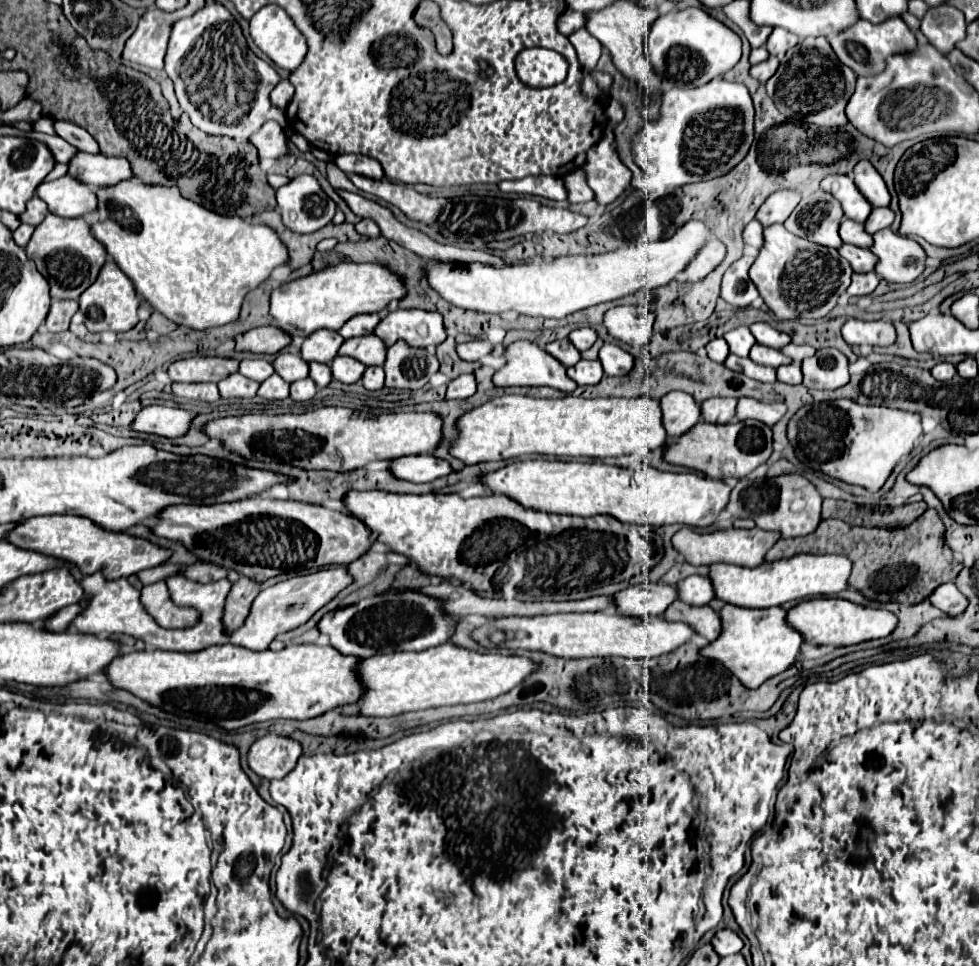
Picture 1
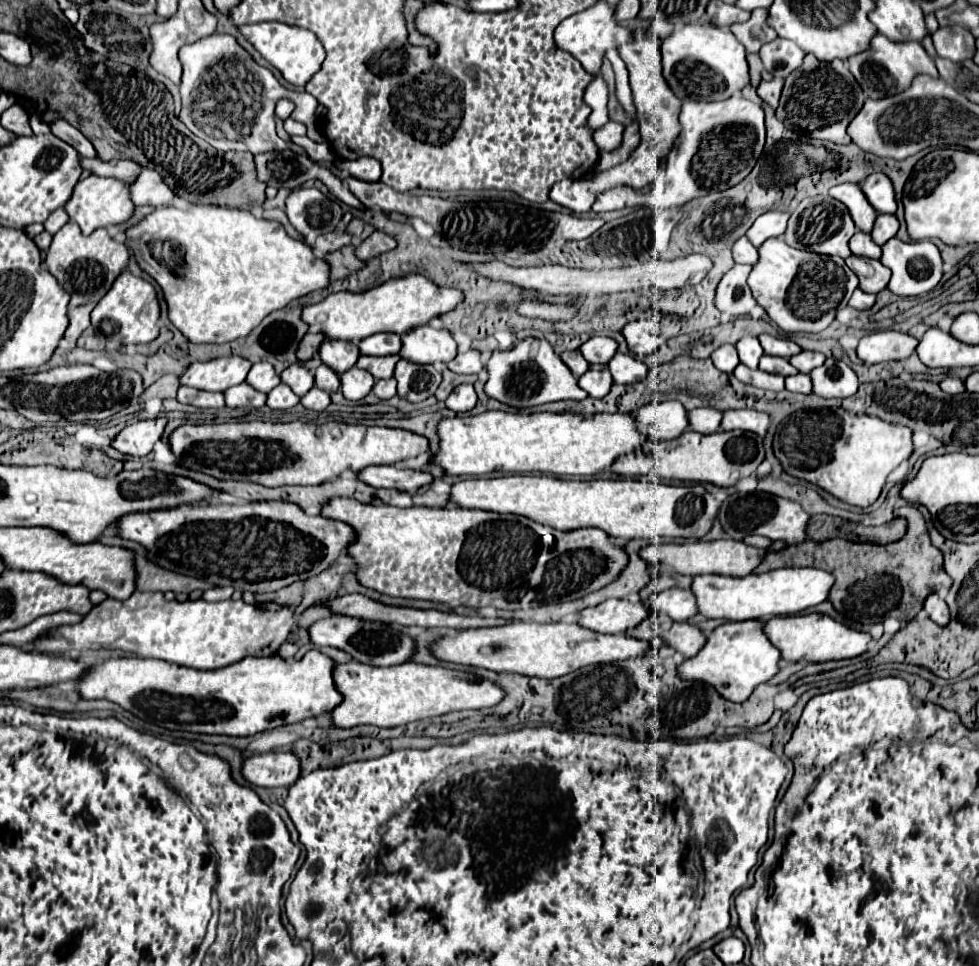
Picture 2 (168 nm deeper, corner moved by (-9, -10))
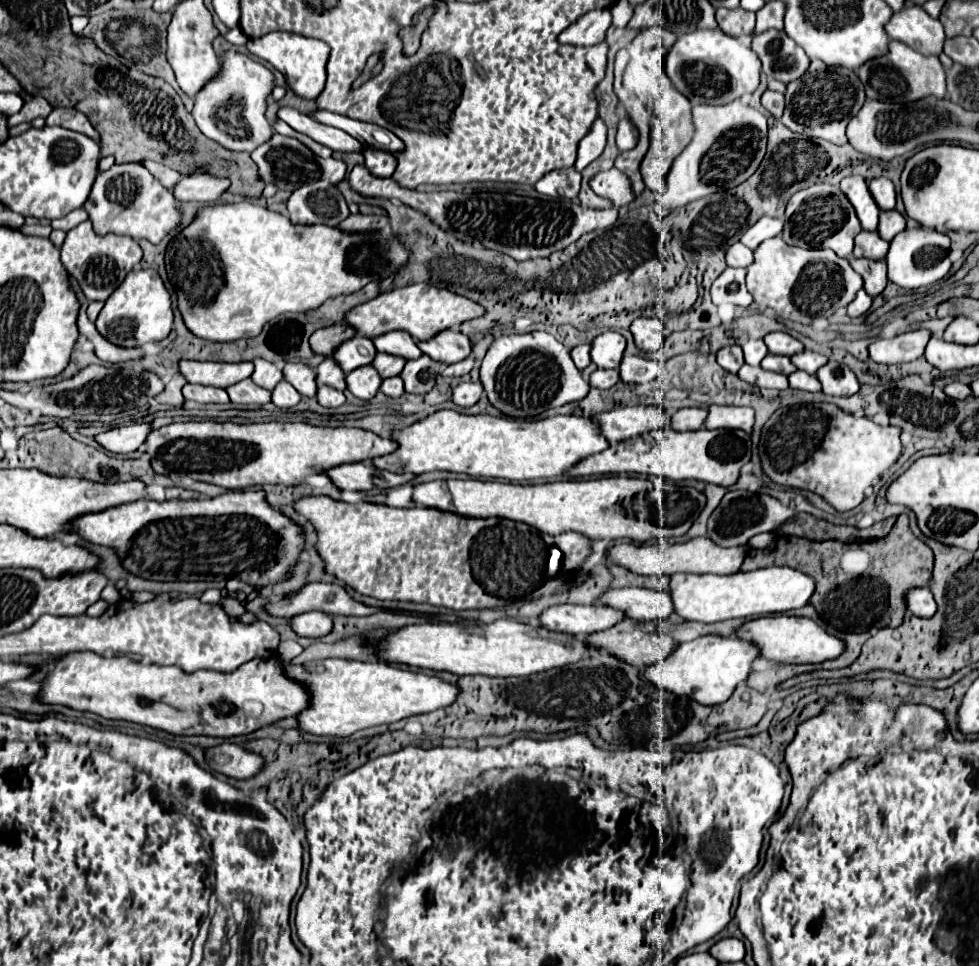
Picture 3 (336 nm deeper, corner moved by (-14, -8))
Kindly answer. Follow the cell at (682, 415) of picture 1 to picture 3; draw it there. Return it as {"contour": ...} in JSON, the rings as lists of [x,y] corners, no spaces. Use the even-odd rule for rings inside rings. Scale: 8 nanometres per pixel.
{"contour":[[[624,407],[614,409],[612,413],[598,413],[590,419],[596,421],[602,437],[606,437],[610,443],[626,441],[630,437],[638,437],[640,433],[668,427],[668,415],[658,407]]]}

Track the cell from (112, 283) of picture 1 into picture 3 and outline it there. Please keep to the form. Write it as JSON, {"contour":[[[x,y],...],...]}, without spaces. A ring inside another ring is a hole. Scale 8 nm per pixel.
{"contour":[[[134,269],[126,275],[122,285],[108,297],[102,307],[96,327],[98,333],[120,347],[140,347],[150,341],[162,341],[172,329],[174,313],[170,293],[162,283],[162,277],[154,269]]]}

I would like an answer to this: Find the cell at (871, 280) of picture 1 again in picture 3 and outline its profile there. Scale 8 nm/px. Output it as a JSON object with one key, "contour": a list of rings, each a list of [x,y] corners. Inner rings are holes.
{"contour":[[[860,289],[856,293],[856,299],[846,307],[848,309],[848,317],[860,317],[860,315],[864,315],[870,309],[870,305],[872,305],[872,297],[864,289]]]}

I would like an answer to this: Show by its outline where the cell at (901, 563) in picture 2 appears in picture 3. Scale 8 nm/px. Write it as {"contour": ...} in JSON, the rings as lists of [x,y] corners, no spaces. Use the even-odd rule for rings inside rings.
{"contour":[[[900,515],[896,525],[884,539],[866,541],[862,549],[870,553],[870,567],[860,577],[848,577],[838,567],[840,555],[846,549],[840,541],[808,541],[798,537],[776,535],[766,549],[748,549],[744,565],[740,571],[754,571],[770,565],[784,565],[812,575],[816,581],[816,593],[810,605],[818,611],[820,619],[842,631],[842,633],[862,633],[872,627],[898,627],[902,623],[906,603],[904,593],[912,587],[924,587],[930,583],[934,555],[928,545],[916,539],[908,527],[908,517]]]}

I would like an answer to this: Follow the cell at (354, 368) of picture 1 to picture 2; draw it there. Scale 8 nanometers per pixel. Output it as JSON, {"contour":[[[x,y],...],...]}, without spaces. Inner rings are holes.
{"contour":[[[351,367],[349,371],[341,375],[341,391],[351,401],[363,399],[371,391],[373,385],[375,385],[375,379],[359,367]]]}

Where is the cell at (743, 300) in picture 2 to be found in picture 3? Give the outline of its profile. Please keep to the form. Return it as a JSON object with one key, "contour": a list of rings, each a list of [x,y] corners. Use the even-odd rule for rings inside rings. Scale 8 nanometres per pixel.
{"contour":[[[732,267],[724,269],[722,275],[710,287],[712,303],[714,305],[732,303],[738,307],[748,307],[752,303],[752,295],[746,289],[744,273],[746,269],[732,269]]]}

